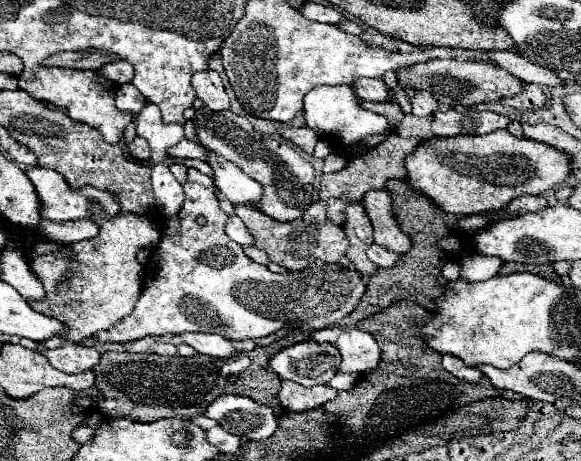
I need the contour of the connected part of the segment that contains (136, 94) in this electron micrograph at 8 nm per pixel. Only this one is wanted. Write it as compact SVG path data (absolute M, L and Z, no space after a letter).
M124 83L124 85L118 87L118 91L116 91L116 107L120 111L138 115L144 103L146 103L146 99L142 97L142 93L132 83Z

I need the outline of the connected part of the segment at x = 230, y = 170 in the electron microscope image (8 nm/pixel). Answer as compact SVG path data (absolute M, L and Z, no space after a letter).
M212 153L208 157L208 163L214 169L214 183L218 187L218 191L232 201L234 205L250 205L254 207L260 199L262 199L262 185L258 181L254 181L252 177L248 177L238 165L218 157L216 153Z

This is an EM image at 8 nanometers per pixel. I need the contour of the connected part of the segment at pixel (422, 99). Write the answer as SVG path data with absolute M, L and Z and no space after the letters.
M416 89L416 95L412 99L412 113L418 117L428 117L438 109L438 101L432 97L426 89Z

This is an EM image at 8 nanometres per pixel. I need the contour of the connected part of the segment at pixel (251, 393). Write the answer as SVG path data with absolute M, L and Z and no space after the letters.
M294 335L268 345L268 347L256 347L246 357L250 365L234 373L230 377L220 375L222 359L206 357L206 355L194 355L194 357L162 357L162 355L142 355L142 353L118 353L108 351L100 355L100 363L92 367L94 371L94 387L98 389L102 401L108 403L108 411L100 411L108 419L130 419L130 421L158 421L164 417L178 417L178 419L194 419L204 413L204 409L220 395L234 393L234 395L246 395L252 401L266 405L274 409L274 415L280 417L284 411L278 405L278 383L280 377L274 375L270 369L270 359L276 351L294 345L298 341L306 339L306 335Z

